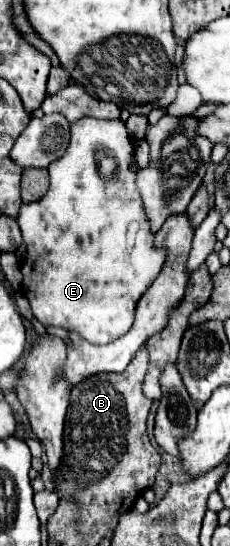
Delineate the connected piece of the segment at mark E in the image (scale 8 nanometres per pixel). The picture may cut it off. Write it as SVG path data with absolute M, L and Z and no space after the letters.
M81 118L77 122L71 124L71 142L69 148L65 150L65 154L53 162L53 166L49 166L49 176L51 176L51 184L47 194L37 200L37 202L29 202L25 206L21 206L17 222L23 234L23 242L27 246L25 258L21 262L21 272L23 272L23 292L29 298L29 304L33 308L35 318L43 324L43 326L53 326L53 328L65 328L69 334L77 334L83 340L91 342L91 344L109 344L117 338L121 338L123 334L129 332L129 328L133 326L135 320L135 306L137 300L141 298L141 294L149 288L149 284L157 278L157 274L163 268L163 262L167 258L167 250L165 248L157 248L155 246L155 234L151 232L151 224L149 218L145 214L143 208L143 200L141 194L137 190L137 172L139 166L135 162L135 146L131 142L131 136L125 128L125 124L121 120L99 120L99 118Z

